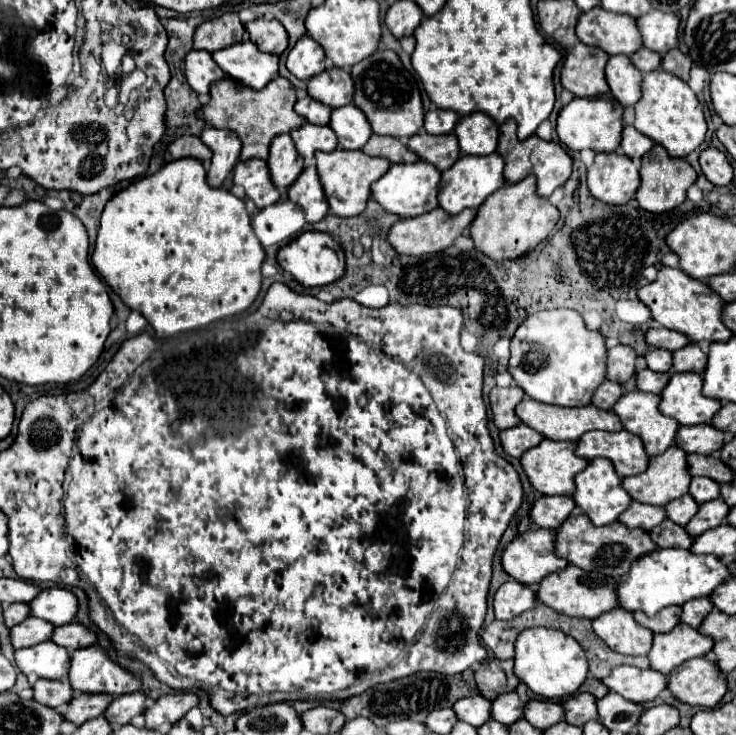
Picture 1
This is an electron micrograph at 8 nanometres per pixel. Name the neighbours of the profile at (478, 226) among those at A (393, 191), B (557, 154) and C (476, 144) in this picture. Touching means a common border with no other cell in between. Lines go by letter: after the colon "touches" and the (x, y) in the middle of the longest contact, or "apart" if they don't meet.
A: apart
B: touches (536, 184)
C: apart

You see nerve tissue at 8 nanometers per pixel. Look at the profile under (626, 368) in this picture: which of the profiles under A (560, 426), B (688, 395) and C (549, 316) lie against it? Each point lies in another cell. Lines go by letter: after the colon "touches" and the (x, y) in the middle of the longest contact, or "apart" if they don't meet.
A: apart
B: apart
C: touches (605, 364)

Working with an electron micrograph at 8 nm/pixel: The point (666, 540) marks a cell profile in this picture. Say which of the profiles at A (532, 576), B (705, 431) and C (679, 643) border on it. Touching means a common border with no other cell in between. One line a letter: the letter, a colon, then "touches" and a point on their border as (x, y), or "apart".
A: apart
B: apart
C: apart

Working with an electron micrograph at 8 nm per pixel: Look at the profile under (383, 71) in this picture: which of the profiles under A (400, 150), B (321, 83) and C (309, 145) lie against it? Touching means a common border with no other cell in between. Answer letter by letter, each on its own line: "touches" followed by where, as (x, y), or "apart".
A: touches (386, 135)
B: touches (353, 84)
C: apart

